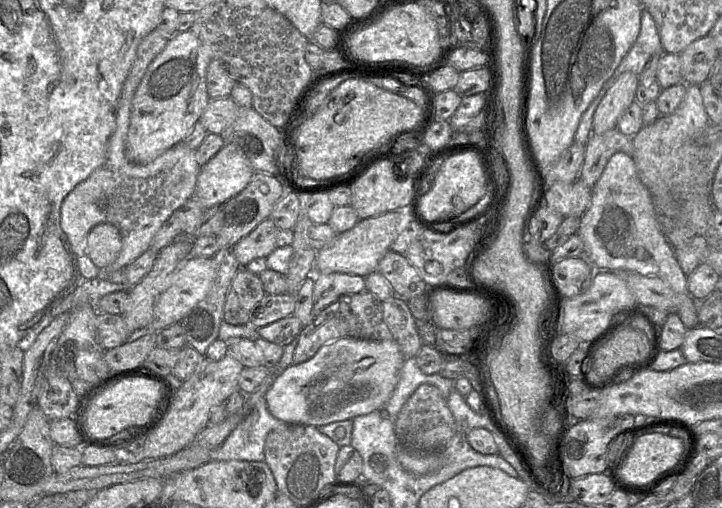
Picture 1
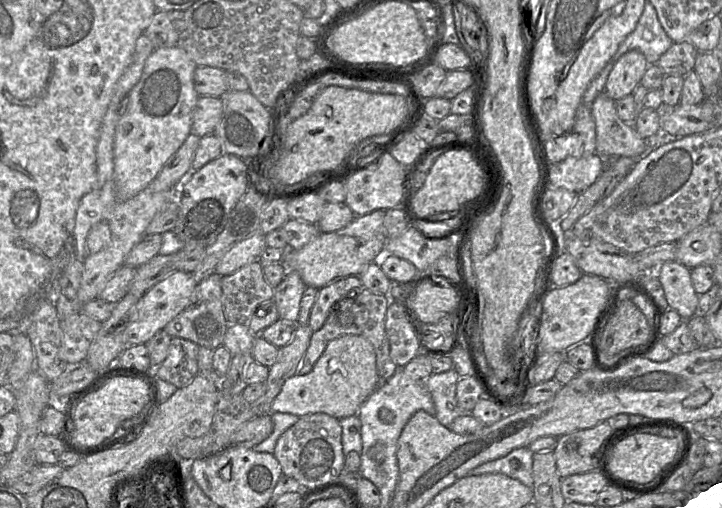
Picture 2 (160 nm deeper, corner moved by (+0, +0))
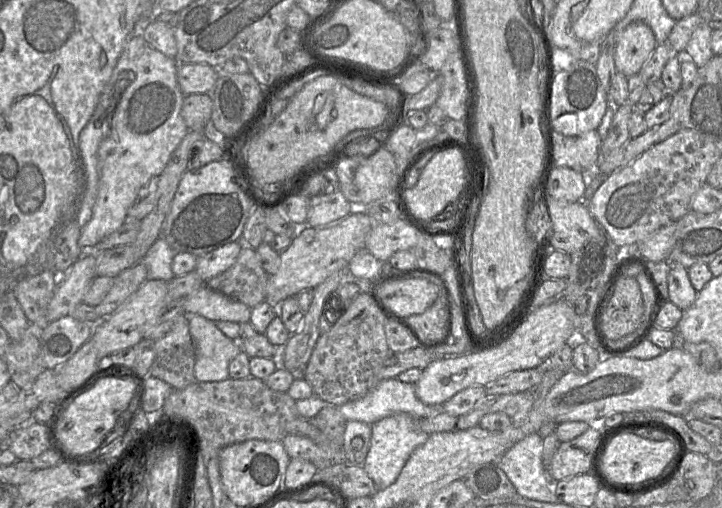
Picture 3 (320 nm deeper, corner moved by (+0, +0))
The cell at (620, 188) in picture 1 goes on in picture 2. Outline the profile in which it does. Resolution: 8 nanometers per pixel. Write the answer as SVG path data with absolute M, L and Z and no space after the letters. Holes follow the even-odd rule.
M677 261L664 262L656 269L668 309L677 311L682 320L692 318L699 303L699 295L693 287L690 271L691 269Z

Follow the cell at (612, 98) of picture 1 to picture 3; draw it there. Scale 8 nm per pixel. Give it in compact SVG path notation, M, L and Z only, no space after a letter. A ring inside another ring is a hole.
M642 21L629 24L621 32L614 49L617 72L627 78L636 75L658 43L652 29Z

